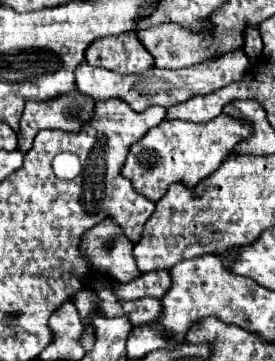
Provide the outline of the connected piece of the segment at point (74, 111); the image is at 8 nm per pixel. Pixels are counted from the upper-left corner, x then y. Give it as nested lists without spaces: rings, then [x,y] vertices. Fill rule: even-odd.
[[[74,90],[74,94],[62,94],[62,98],[54,98],[54,102],[26,102],[16,132],[18,150],[28,152],[40,130],[82,130],[82,126],[92,120],[94,106],[94,98],[80,90]]]

